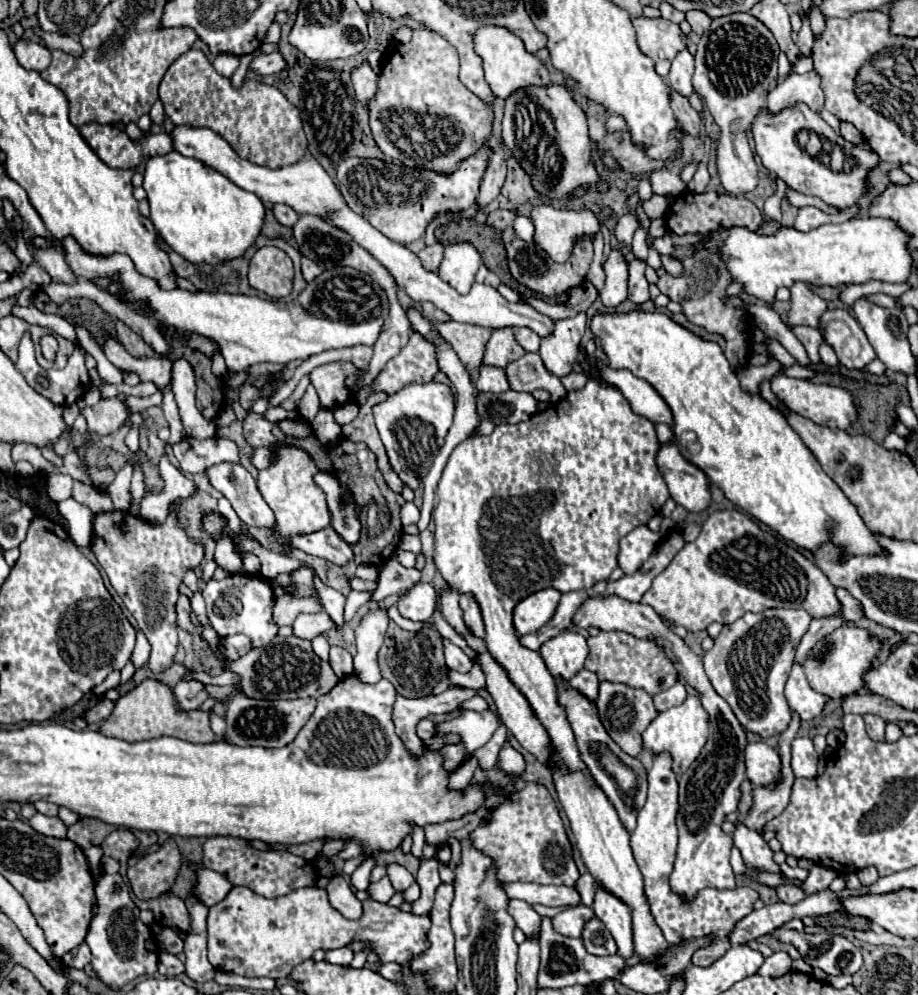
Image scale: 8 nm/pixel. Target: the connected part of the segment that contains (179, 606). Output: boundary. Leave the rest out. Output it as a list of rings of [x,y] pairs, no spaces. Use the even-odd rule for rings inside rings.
[[[186,595],[178,597],[178,601],[176,601],[176,615],[178,615],[178,625],[184,627],[184,629],[190,629],[190,625],[192,625],[192,621],[190,621],[192,609],[190,609],[190,599]]]

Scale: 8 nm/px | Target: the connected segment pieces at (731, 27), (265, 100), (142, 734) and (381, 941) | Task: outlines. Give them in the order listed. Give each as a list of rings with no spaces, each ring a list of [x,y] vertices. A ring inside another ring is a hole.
[[[732,13],[712,19],[710,29],[700,37],[694,59],[694,89],[698,95],[702,95],[714,121],[720,127],[720,139],[716,145],[716,169],[722,187],[734,195],[752,191],[758,183],[758,167],[754,163],[746,131],[756,117],[756,109],[766,105],[766,95],[776,87],[776,39],[772,37],[770,29],[750,13]]]
[[[190,49],[180,55],[160,81],[158,99],[164,103],[166,117],[174,125],[206,127],[230,143],[230,147],[246,161],[268,165],[292,165],[306,151],[300,111],[276,89],[256,81],[244,81],[240,89],[230,85],[230,79],[220,77],[202,51]]]
[[[146,679],[142,685],[138,685],[136,689],[132,689],[126,695],[122,695],[118,699],[112,715],[102,723],[100,731],[106,737],[124,739],[128,743],[146,741],[146,739],[154,739],[154,737],[162,737],[162,735],[180,737],[180,739],[190,741],[190,743],[212,743],[212,741],[216,741],[216,735],[210,729],[208,713],[204,713],[204,711],[180,713],[176,709],[176,701],[172,701],[172,691],[154,679]]]
[[[232,887],[232,891],[208,913],[208,961],[222,971],[244,977],[272,977],[282,979],[292,973],[296,965],[310,959],[316,949],[348,947],[354,941],[370,945],[380,963],[404,965],[412,957],[428,949],[426,933],[430,917],[416,917],[396,907],[366,899],[362,917],[358,921],[346,919],[340,911],[328,905],[324,889],[304,887],[284,897],[266,899],[252,893],[248,887]]]

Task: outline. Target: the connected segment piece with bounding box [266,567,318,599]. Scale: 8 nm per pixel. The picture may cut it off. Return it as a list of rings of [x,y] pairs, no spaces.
[[[300,567],[296,571],[290,571],[290,585],[282,587],[274,579],[266,579],[272,587],[274,599],[282,595],[292,595],[292,597],[318,597],[318,591],[314,587],[314,571],[310,567]]]

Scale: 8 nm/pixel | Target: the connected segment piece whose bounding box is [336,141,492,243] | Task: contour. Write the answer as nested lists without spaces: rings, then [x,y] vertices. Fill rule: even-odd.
[[[486,141],[474,155],[464,159],[450,175],[436,173],[432,169],[414,169],[380,159],[348,157],[338,165],[338,189],[346,199],[346,205],[362,215],[372,227],[398,243],[410,243],[424,235],[426,227],[440,213],[460,213],[476,203],[478,187],[488,167],[492,147]]]

